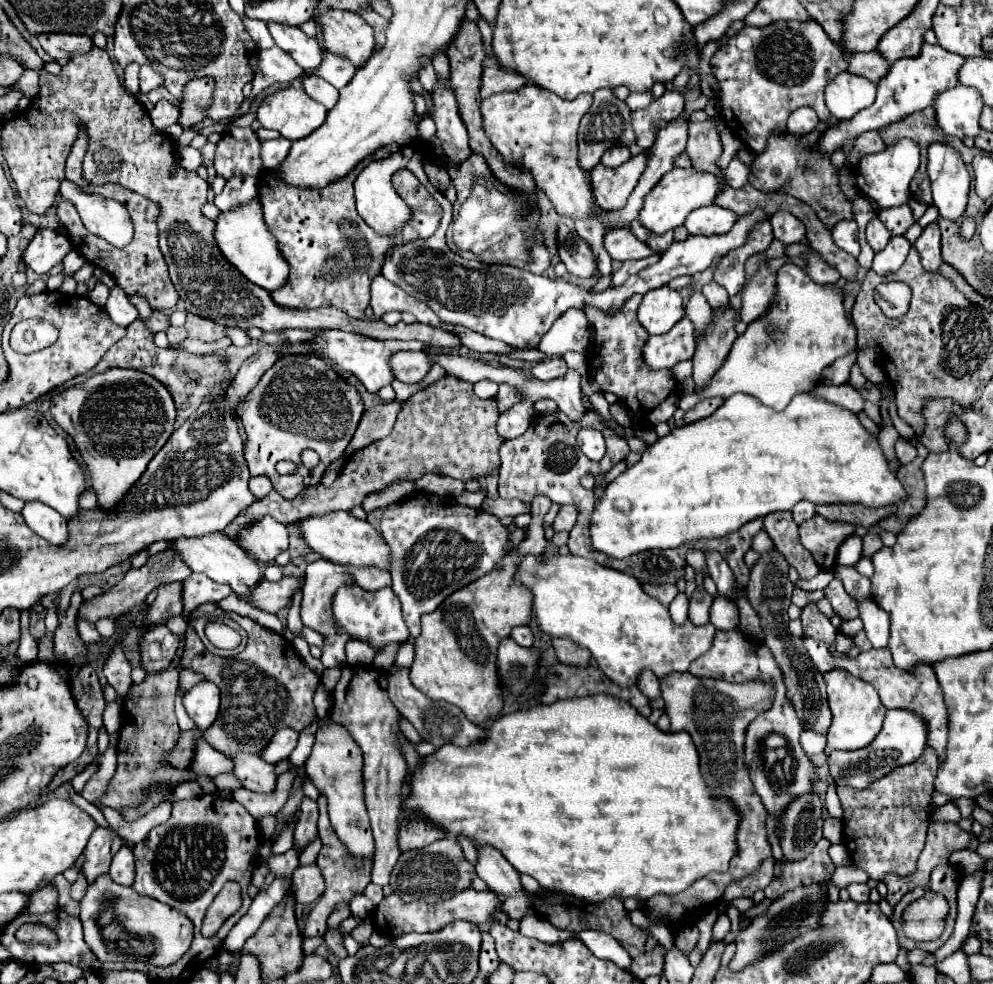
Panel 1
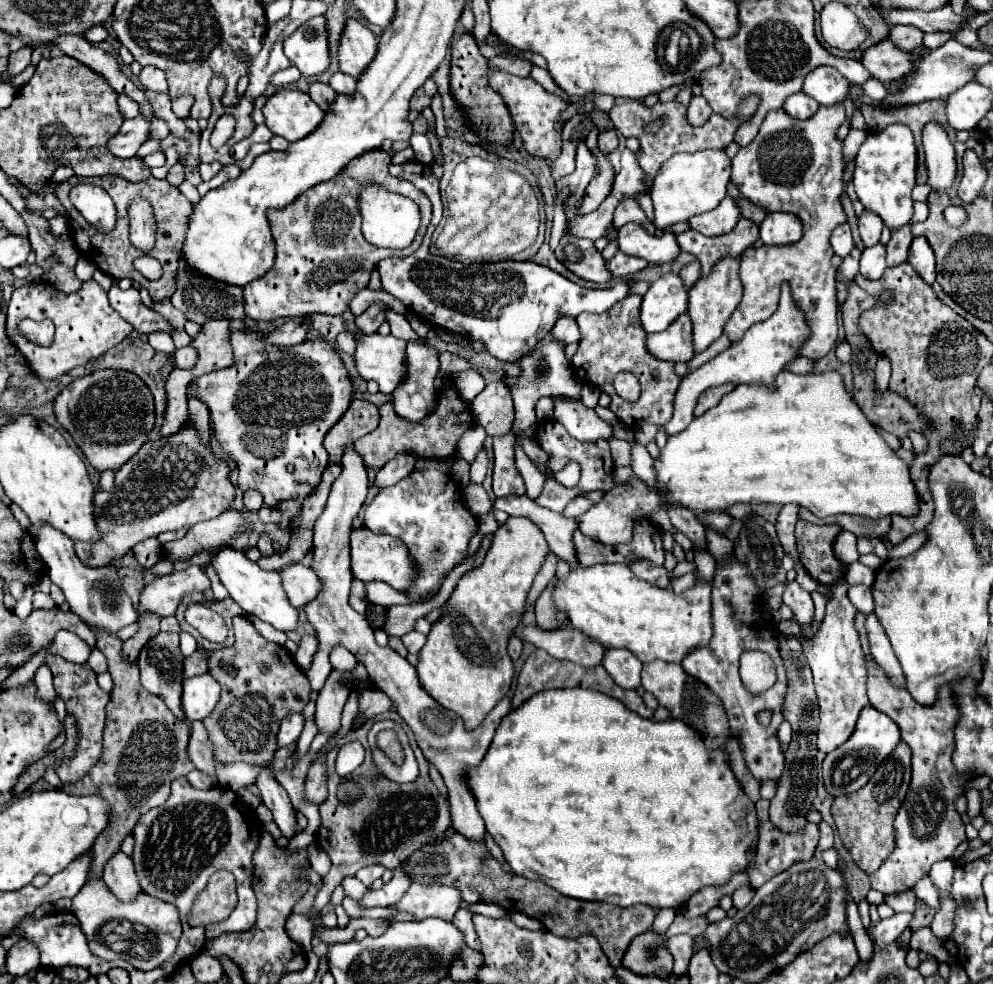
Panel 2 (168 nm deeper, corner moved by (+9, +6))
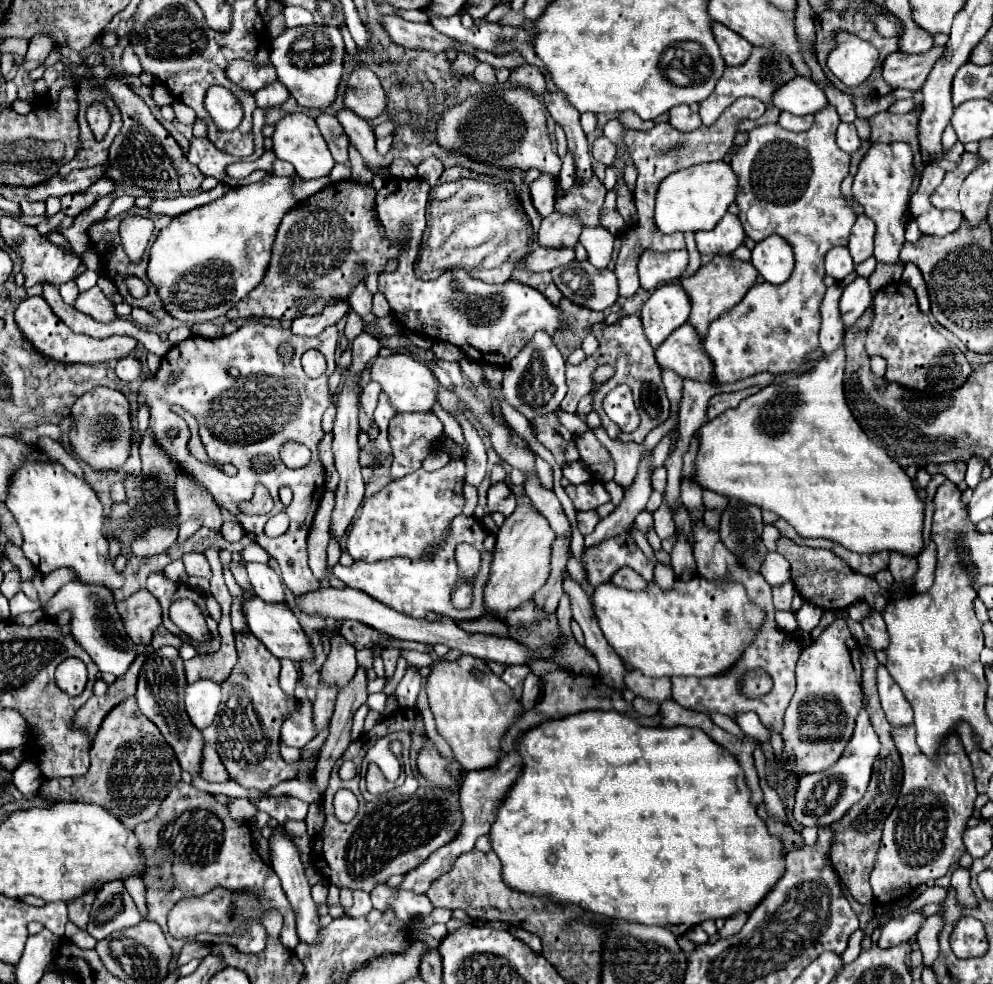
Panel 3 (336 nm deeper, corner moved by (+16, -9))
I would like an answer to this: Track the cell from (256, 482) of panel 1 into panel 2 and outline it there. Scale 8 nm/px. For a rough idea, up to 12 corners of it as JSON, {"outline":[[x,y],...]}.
{"outline":[[245,493],[245,511],[259,511],[263,497],[259,493]]}

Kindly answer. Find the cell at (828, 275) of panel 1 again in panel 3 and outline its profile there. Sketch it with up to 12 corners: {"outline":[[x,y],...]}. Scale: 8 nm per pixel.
{"outline":[[832,104],[732,156],[746,236],[794,248],[704,338],[718,382],[810,368],[824,256],[848,246]]}

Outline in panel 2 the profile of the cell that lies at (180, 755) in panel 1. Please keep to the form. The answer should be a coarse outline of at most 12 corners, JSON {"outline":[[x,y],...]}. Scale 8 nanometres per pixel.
{"outline":[[201,721],[191,723],[189,757],[195,767],[215,775],[213,747]]}

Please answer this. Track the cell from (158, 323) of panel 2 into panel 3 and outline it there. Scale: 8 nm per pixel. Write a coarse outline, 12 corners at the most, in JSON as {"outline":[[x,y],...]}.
{"outline":[[98,286],[80,292],[80,312],[110,324],[118,318],[114,304]]}

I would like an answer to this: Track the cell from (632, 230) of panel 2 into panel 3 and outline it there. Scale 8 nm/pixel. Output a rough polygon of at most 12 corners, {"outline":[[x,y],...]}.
{"outline":[[642,250],[640,284],[652,290],[682,276],[686,250]]}

